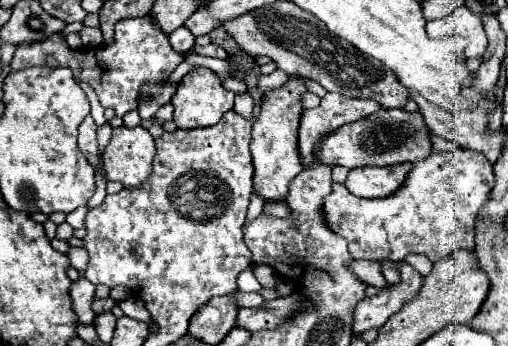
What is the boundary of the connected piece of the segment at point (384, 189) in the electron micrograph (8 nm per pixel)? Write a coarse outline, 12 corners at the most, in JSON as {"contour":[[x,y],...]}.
{"contour":[[409,162],[387,168],[353,168],[351,194],[383,198],[403,184]]}

